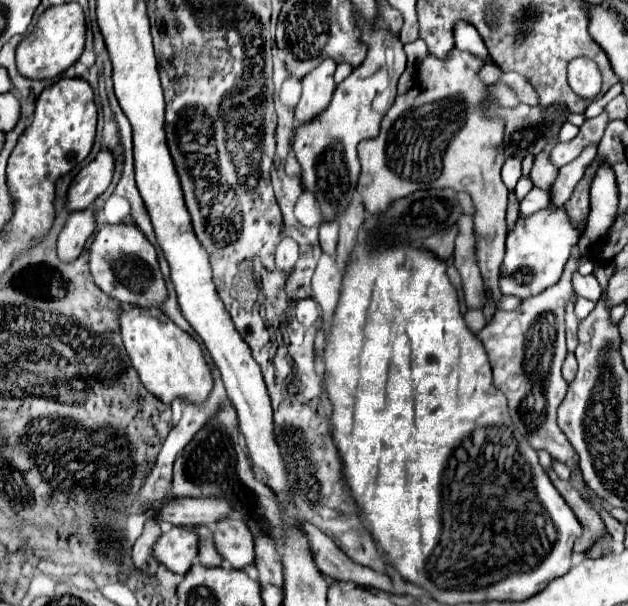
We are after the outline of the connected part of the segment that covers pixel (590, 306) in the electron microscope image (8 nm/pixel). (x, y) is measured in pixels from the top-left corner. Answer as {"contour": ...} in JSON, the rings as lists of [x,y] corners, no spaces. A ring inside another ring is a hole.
{"contour":[[[579,297],[577,304],[575,304],[575,314],[577,314],[579,319],[583,320],[589,316],[591,310],[593,310],[595,306],[596,304],[594,302]]]}

